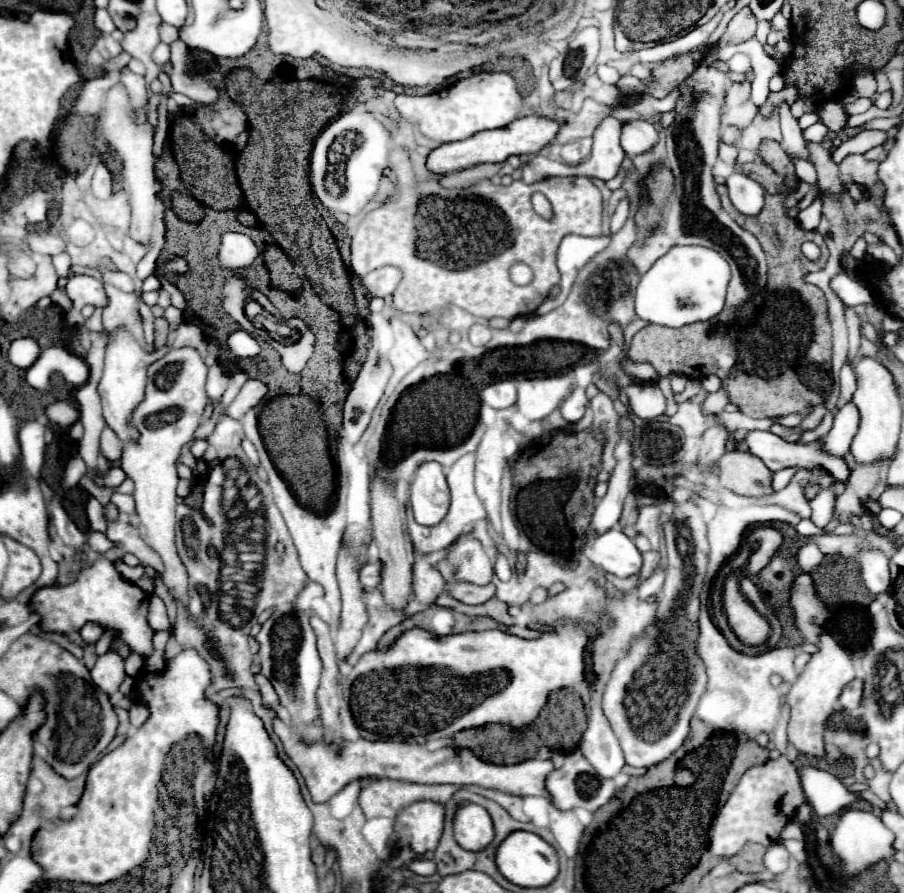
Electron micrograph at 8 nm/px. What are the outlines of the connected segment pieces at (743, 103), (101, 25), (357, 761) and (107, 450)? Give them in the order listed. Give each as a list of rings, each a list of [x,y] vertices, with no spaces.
[[[734,83],[728,89],[724,113],[722,113],[722,125],[736,125],[738,129],[744,129],[752,123],[752,119],[758,115],[758,107],[750,101],[750,83]]]
[[[98,9],[98,11],[96,11],[96,15],[94,15],[94,25],[96,25],[102,33],[106,33],[106,35],[110,35],[110,33],[116,29],[116,25],[112,23],[112,19],[110,19],[110,15],[108,15],[106,9]]]
[[[274,717],[272,721],[274,733],[280,737],[284,745],[284,753],[294,761],[300,775],[304,777],[304,783],[310,791],[310,797],[314,803],[326,803],[330,797],[334,797],[338,791],[344,789],[344,785],[358,777],[392,777],[392,779],[406,779],[412,783],[456,783],[456,785],[478,785],[486,789],[500,789],[510,795],[542,795],[548,797],[544,789],[546,775],[554,769],[554,763],[550,759],[528,759],[518,765],[488,765],[480,761],[472,751],[468,749],[436,749],[426,751],[420,745],[396,745],[392,741],[352,741],[348,749],[344,749],[342,755],[332,749],[326,741],[320,741],[316,745],[304,745],[300,737],[294,733],[288,733],[284,723]]]
[[[104,429],[102,439],[100,439],[100,451],[108,461],[116,461],[120,457],[120,449],[122,449],[122,441],[116,437],[116,433],[112,429]]]

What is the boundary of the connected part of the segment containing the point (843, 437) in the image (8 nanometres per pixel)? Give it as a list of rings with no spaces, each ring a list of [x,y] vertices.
[[[846,403],[834,417],[832,429],[820,439],[822,451],[832,457],[844,457],[850,449],[850,441],[858,429],[858,409],[852,403]]]

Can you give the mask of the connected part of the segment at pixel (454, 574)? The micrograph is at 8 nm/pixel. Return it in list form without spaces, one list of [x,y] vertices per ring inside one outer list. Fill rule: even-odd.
[[[480,541],[456,543],[454,551],[436,563],[436,569],[442,573],[444,581],[470,581],[476,585],[488,585],[494,575],[494,567]],[[464,543],[468,543],[468,549],[458,549],[464,547]]]

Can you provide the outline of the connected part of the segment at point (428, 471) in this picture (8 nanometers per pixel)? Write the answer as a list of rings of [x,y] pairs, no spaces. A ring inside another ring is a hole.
[[[420,465],[412,483],[412,507],[416,523],[424,527],[438,525],[446,517],[450,502],[450,489],[442,465]]]

